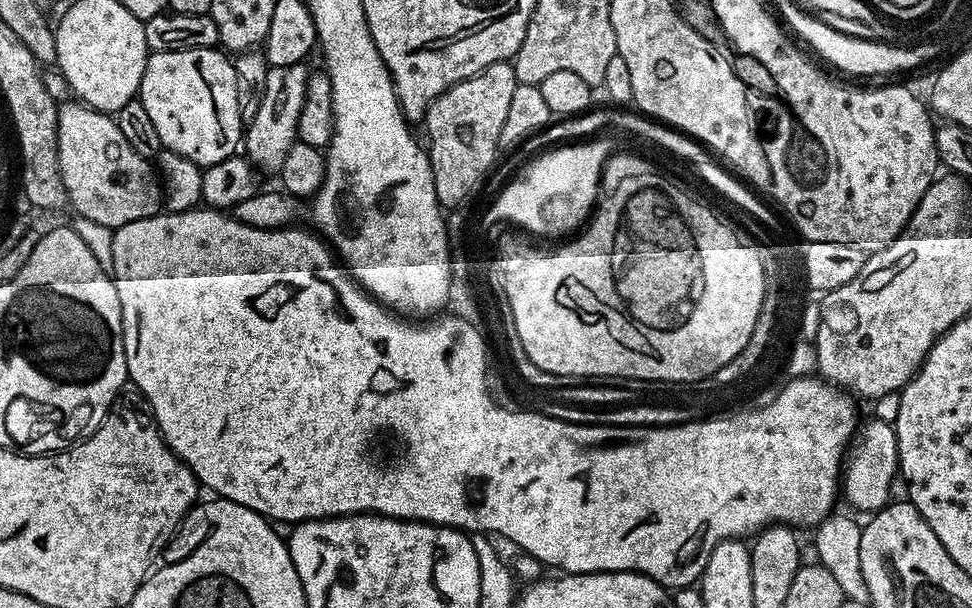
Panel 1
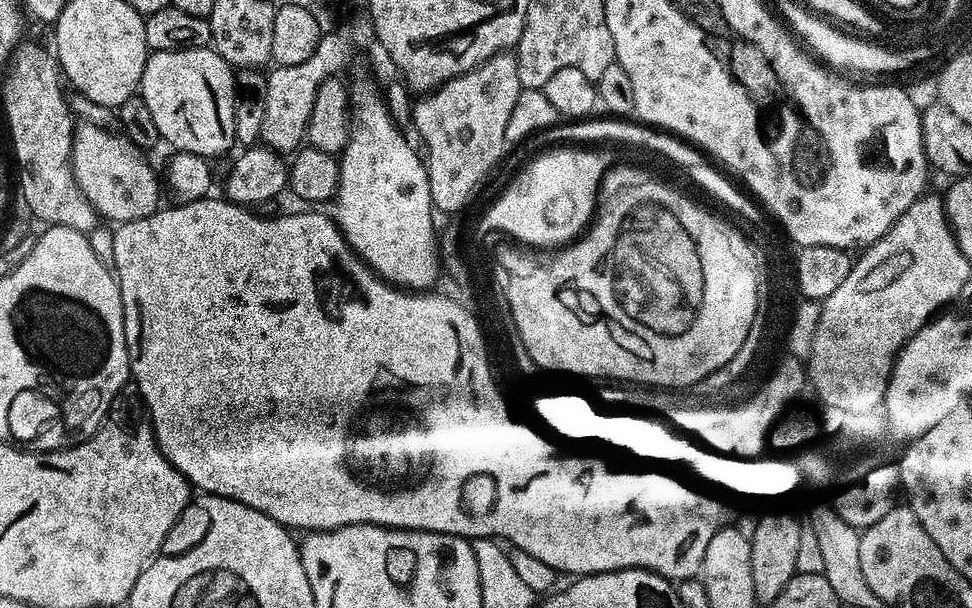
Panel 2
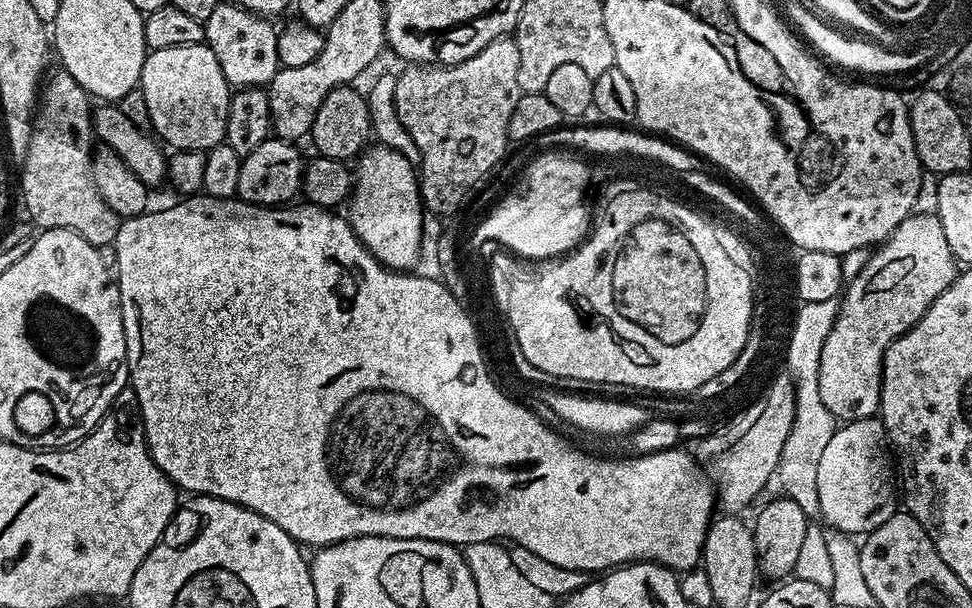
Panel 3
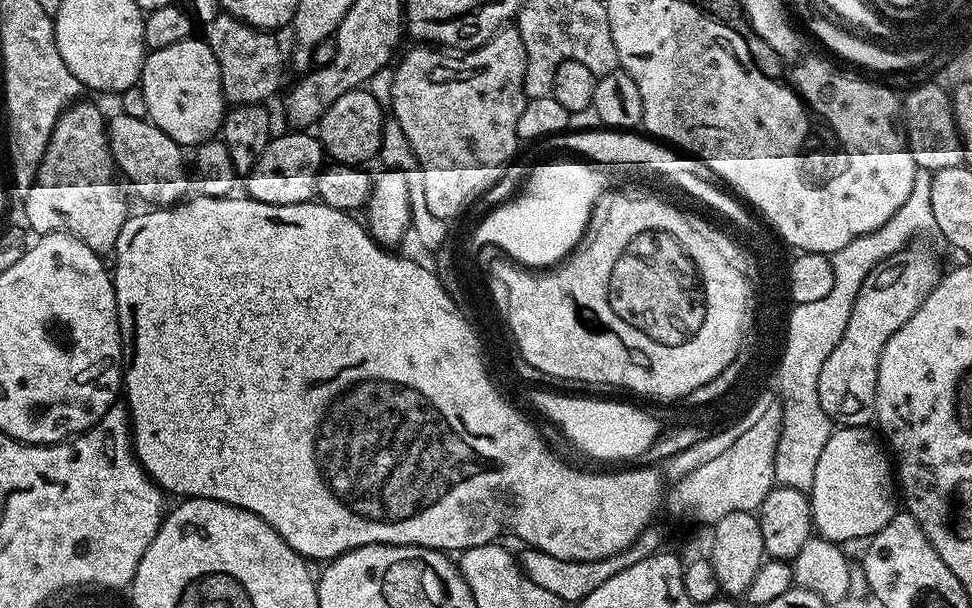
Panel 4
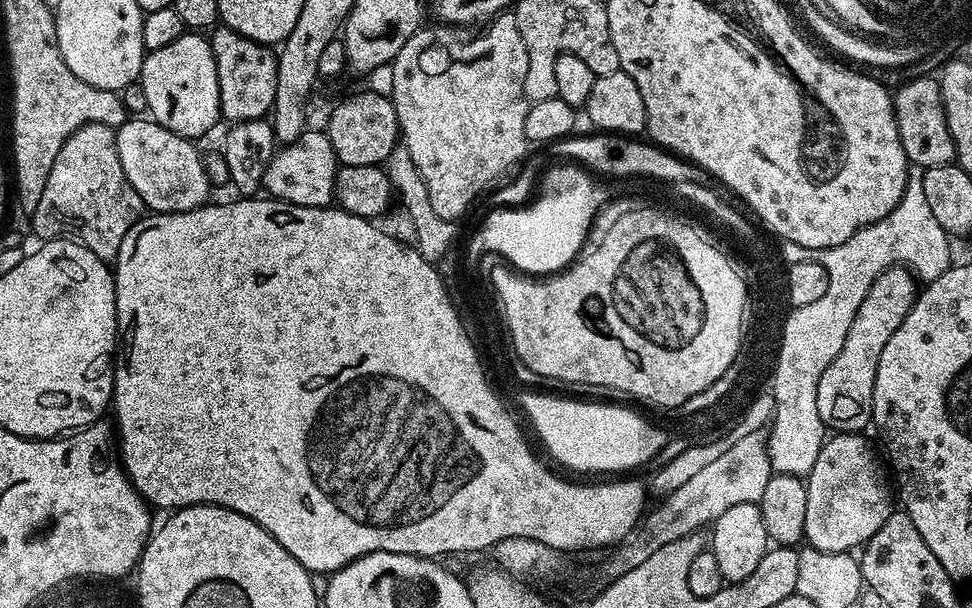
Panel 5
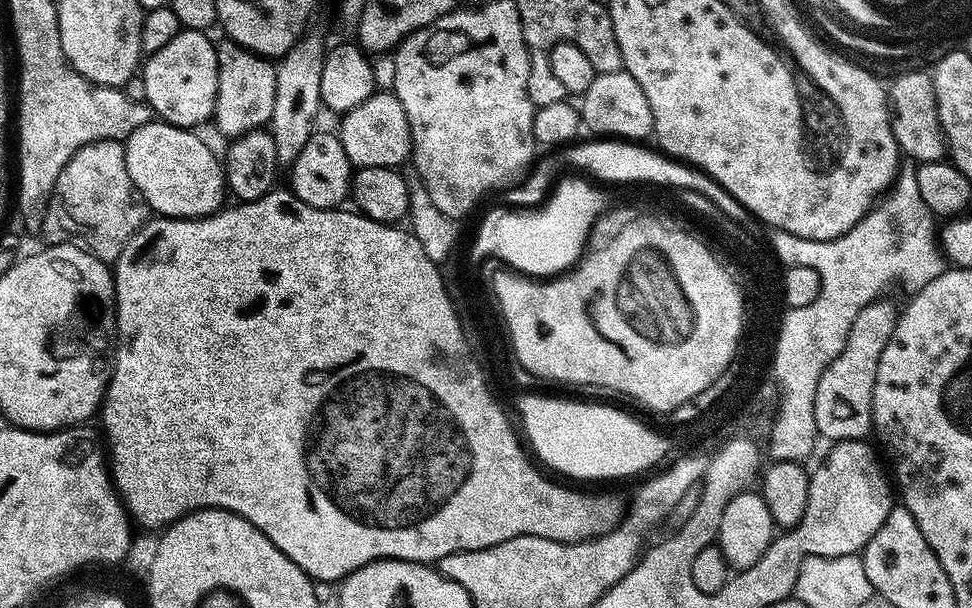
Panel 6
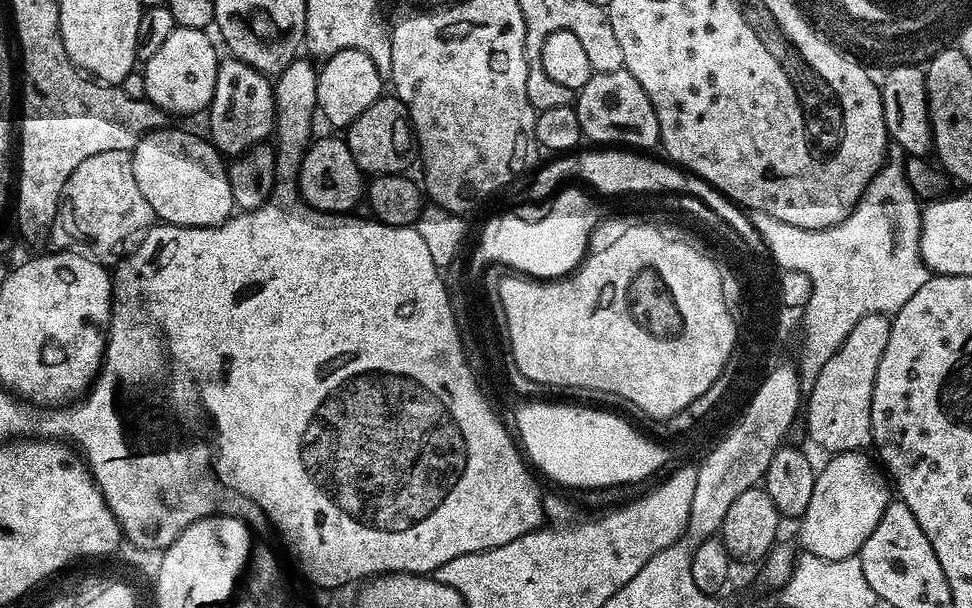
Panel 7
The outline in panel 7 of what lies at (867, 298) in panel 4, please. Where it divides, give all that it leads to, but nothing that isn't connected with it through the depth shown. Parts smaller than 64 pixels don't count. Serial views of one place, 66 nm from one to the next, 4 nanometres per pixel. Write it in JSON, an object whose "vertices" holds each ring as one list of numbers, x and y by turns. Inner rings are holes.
{"vertices":[[875,312,864,316,850,334,842,342,842,346,822,366,818,378,810,386,806,396,806,412,808,408,808,436,828,454,838,452,859,452,872,444,872,391,874,378,878,374,878,362,882,362,882,350,886,350,886,342,892,329,891,319,887,315]]}

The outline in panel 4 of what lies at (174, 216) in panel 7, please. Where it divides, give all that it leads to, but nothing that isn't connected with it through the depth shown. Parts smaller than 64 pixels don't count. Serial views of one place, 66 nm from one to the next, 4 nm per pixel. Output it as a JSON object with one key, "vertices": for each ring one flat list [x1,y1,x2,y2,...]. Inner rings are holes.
{"vertices":[[121,111,114,114,107,121,113,163,130,180,137,194,149,205,159,207,169,207,187,197,192,180,183,165,183,147,148,119,133,118]]}

